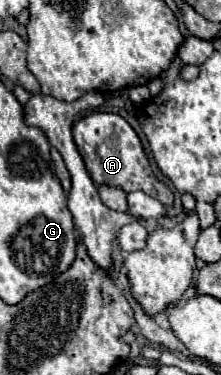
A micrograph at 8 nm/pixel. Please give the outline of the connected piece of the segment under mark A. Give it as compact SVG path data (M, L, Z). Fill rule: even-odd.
M94 112L74 124L72 136L96 186L118 186L126 194L142 190L148 196L160 200L164 206L174 204L176 192L164 180L158 180L154 176L138 134L122 116L108 112Z

